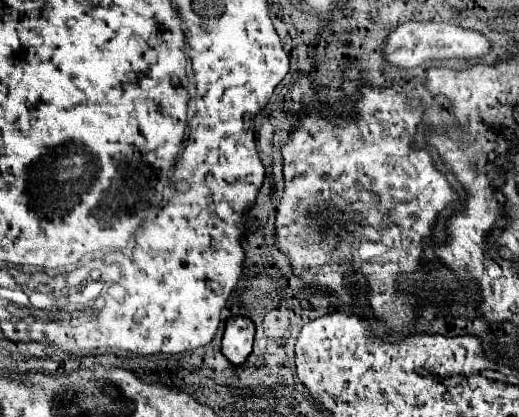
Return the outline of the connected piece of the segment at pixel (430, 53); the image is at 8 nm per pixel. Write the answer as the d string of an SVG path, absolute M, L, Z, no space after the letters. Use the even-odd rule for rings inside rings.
M404 22L382 42L382 58L398 68L414 68L426 60L480 58L488 54L488 50L490 42L482 34L442 22Z

